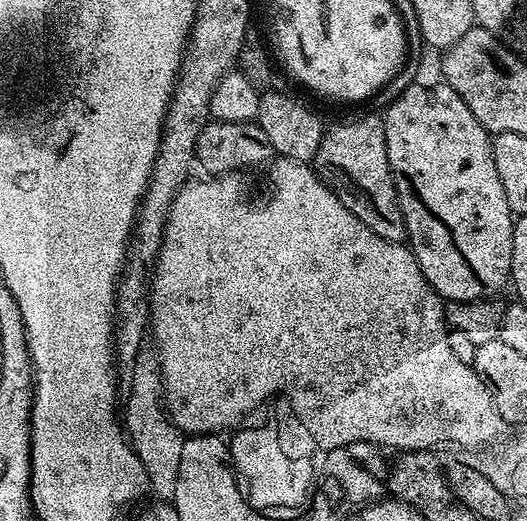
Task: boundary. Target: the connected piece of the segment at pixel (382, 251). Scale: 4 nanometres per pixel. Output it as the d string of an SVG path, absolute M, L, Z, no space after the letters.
M277 158L272 164L277 168L273 175L275 186L259 200L257 194L239 180L243 178L243 170L224 172L221 176L209 176L205 180L190 179L177 191L173 200L161 239L161 253L155 257L151 268L149 323L165 386L165 407L175 426L182 424L187 429L204 430L217 428L234 420L238 413L245 412L262 396L286 391L302 411L308 413L313 436L330 448L345 450L355 442L371 442L385 450L399 448L397 450L415 452L438 446L484 449L497 444L506 435L505 419L499 410L495 410L495 402L473 365L459 362L459 358L451 354L451 345L447 342L450 329L445 322L445 304L427 278L423 278L423 270L419 270L413 249L405 242L379 238L366 224L359 222L359 218L343 206L332 187L308 163Z

